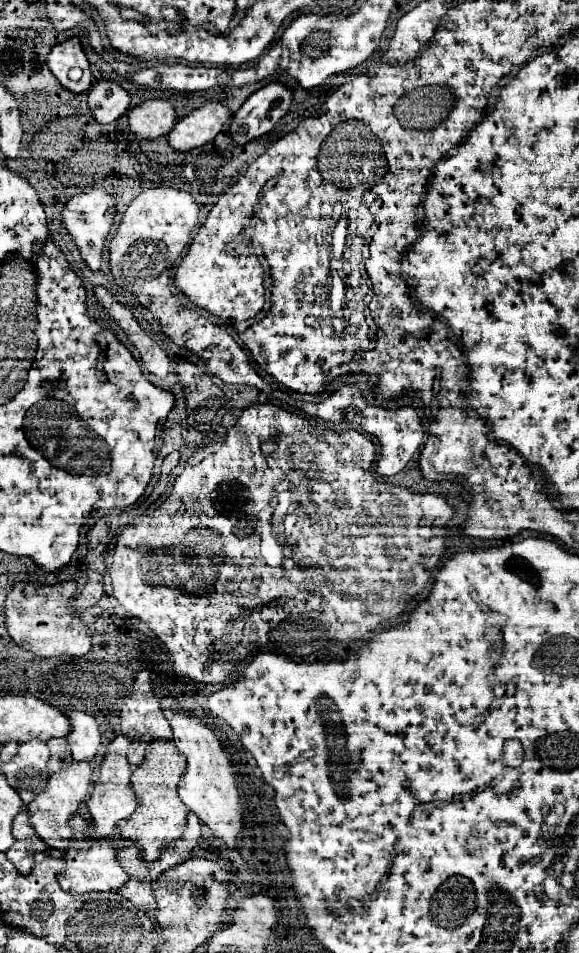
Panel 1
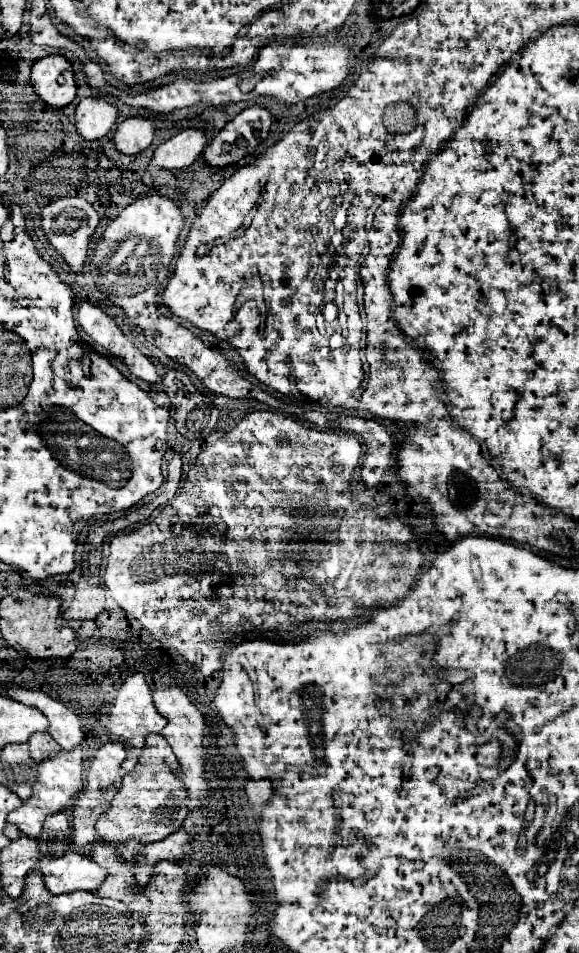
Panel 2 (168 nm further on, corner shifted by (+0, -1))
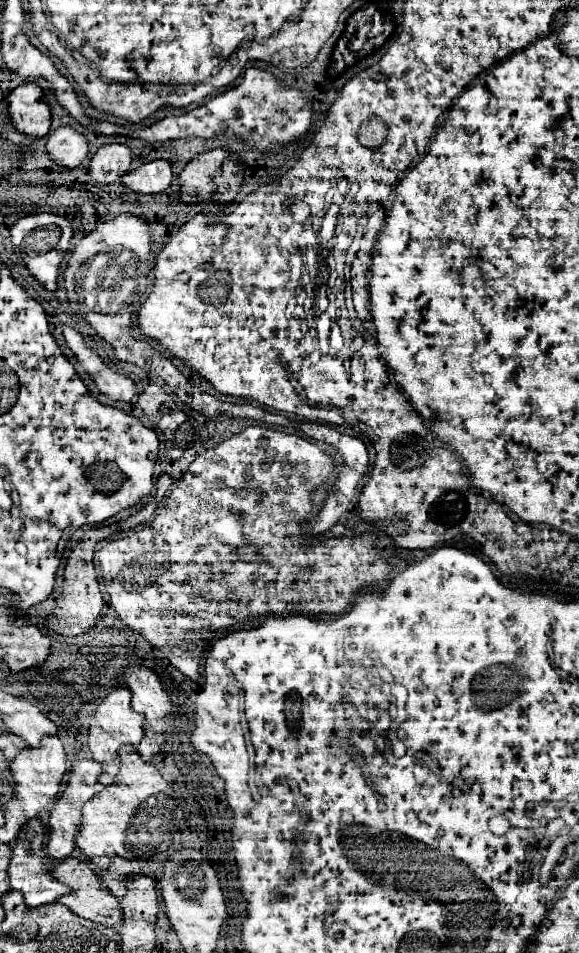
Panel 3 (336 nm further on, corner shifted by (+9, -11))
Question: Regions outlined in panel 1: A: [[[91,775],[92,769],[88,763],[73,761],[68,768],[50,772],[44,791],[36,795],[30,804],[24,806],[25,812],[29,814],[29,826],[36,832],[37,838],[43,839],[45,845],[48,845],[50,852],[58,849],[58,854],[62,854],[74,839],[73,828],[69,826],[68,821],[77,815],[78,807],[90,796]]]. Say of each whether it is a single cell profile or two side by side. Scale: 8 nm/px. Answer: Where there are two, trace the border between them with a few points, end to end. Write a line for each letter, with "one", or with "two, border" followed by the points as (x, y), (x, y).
A: one

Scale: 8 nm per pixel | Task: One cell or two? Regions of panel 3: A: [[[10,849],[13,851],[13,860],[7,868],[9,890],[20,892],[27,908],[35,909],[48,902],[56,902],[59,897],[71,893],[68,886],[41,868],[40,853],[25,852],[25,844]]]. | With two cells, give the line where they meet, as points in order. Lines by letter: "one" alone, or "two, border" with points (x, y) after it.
A: one

